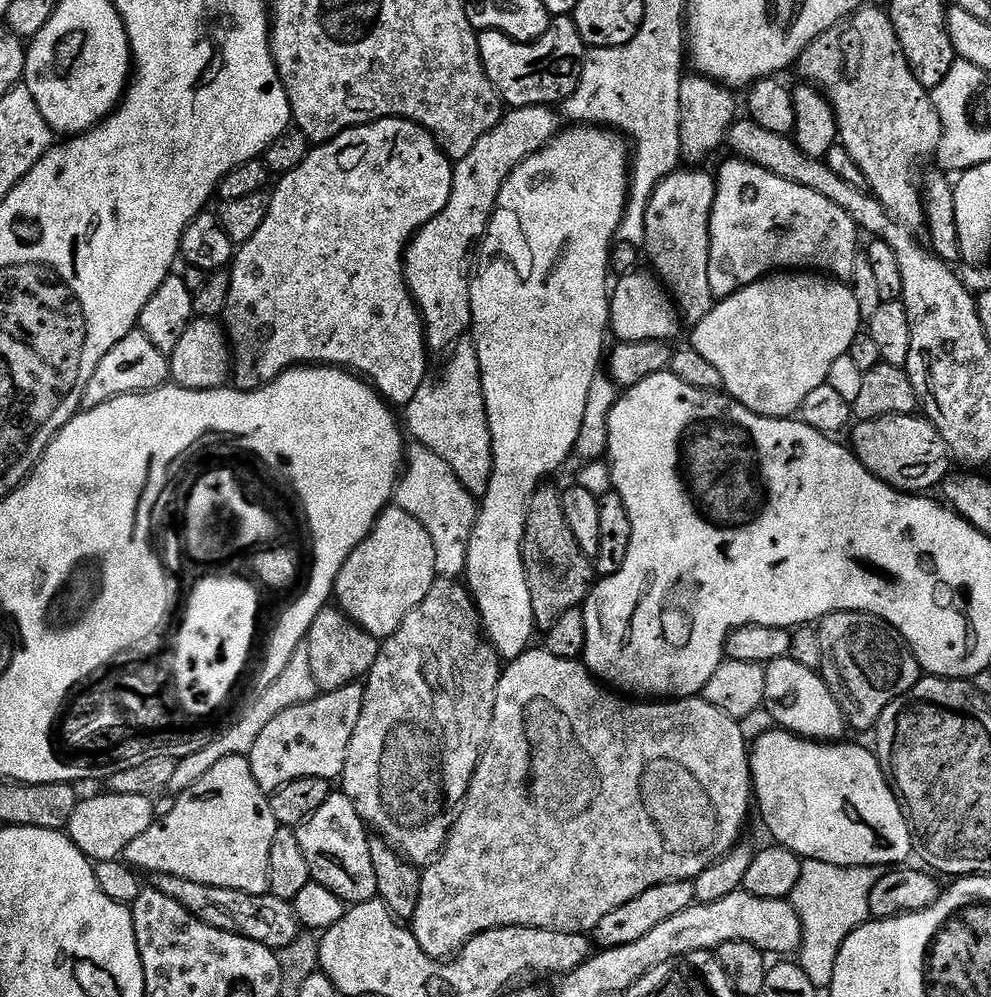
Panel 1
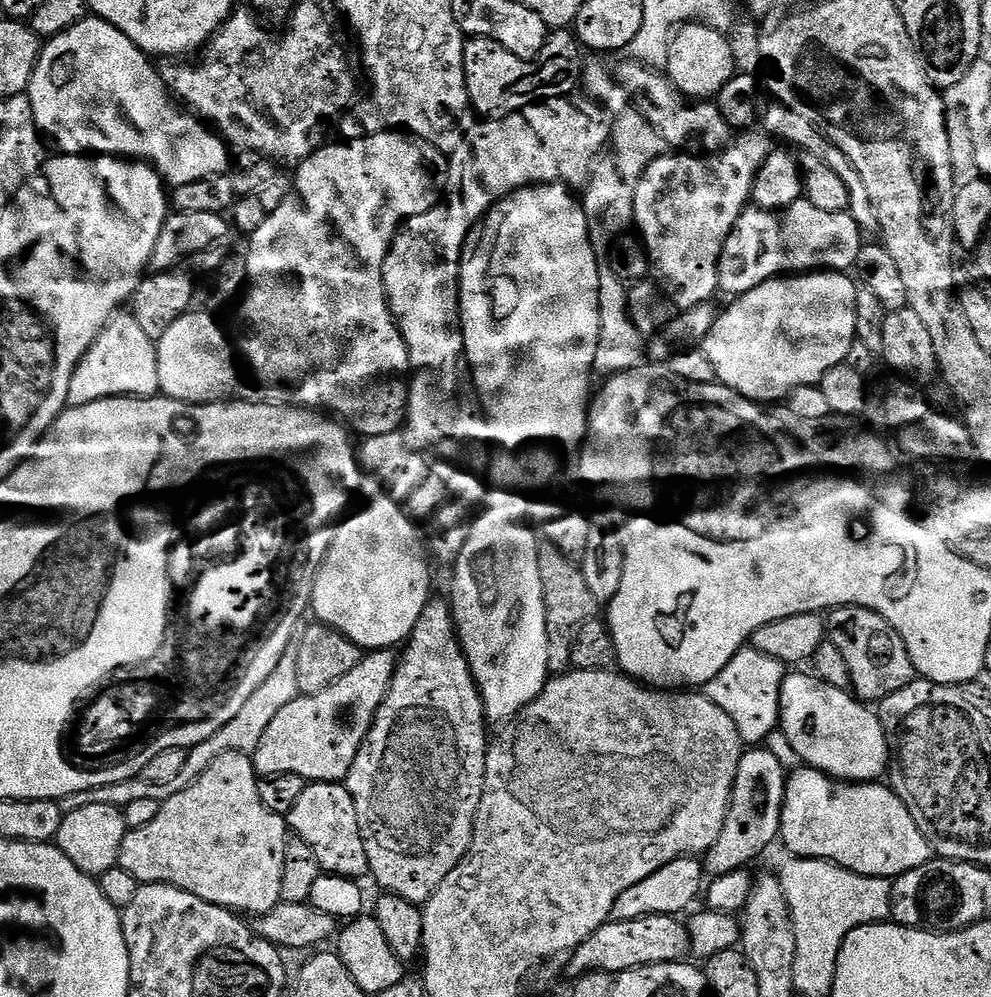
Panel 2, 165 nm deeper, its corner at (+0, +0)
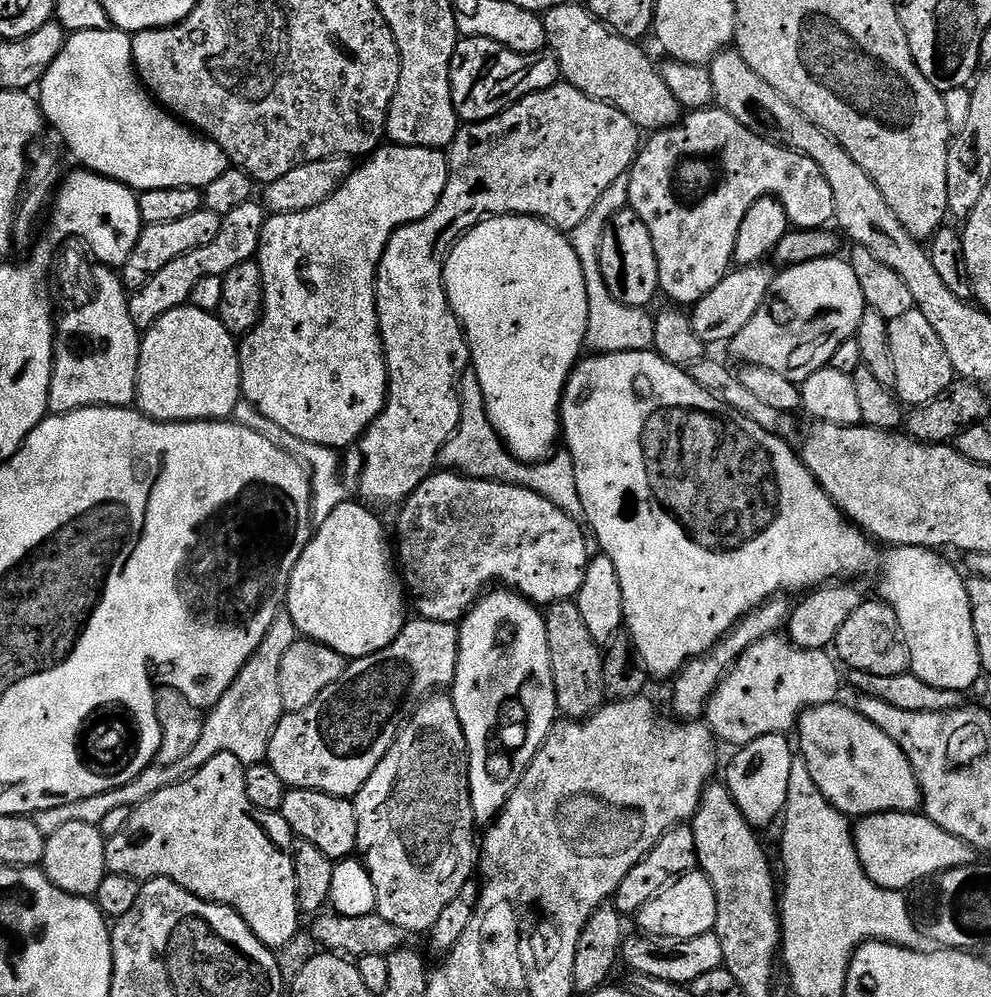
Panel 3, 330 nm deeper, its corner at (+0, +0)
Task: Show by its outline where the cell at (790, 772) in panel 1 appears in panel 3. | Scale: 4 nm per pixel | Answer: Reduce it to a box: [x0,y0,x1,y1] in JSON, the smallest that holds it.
[854,811,974,892]

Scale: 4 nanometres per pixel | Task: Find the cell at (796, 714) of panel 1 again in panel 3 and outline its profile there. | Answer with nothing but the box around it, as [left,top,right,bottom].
[798,702,921,816]

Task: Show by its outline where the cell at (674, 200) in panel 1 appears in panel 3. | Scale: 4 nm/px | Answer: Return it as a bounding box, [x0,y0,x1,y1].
[626,106,836,306]

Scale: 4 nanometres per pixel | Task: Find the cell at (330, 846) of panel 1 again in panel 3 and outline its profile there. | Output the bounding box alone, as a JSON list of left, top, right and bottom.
[279,788,358,862]

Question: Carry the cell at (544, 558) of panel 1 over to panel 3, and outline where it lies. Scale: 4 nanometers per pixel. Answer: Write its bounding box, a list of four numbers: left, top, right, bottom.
[544,600,606,720]

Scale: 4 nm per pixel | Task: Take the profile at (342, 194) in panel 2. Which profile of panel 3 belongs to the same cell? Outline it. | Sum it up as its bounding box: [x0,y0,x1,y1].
[238,144,448,450]

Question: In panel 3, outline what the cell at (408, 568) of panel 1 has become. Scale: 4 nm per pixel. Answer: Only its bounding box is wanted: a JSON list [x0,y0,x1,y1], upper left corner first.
[286,503,406,661]

